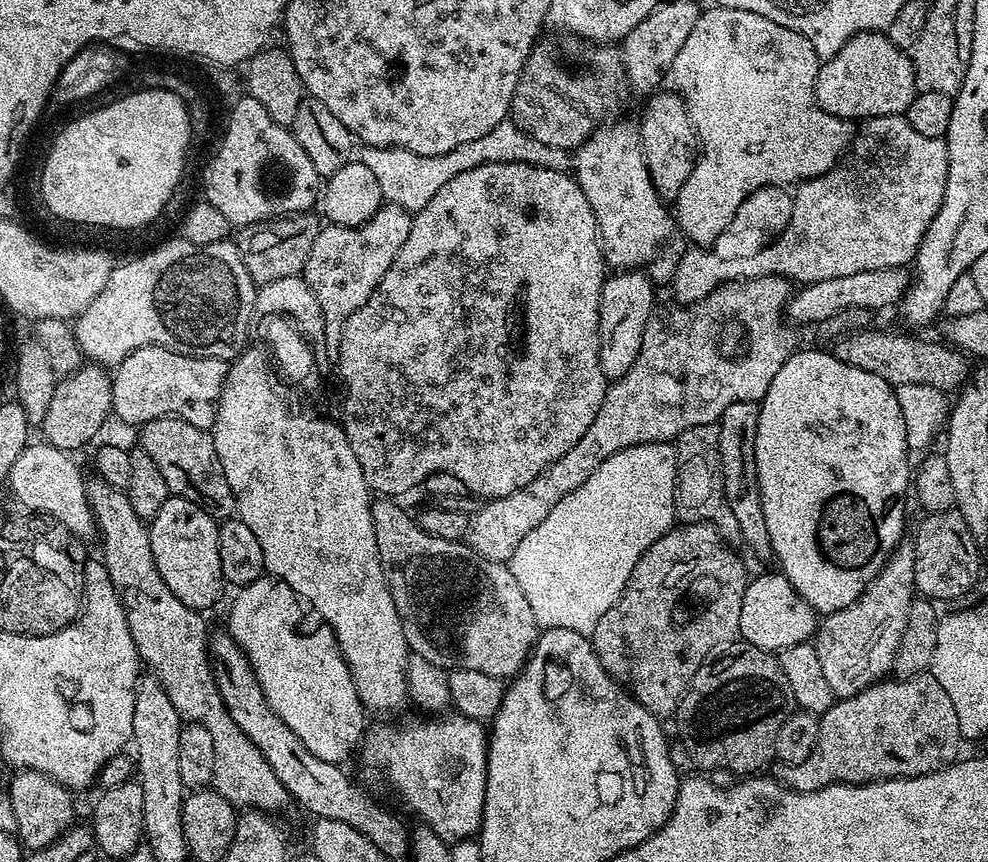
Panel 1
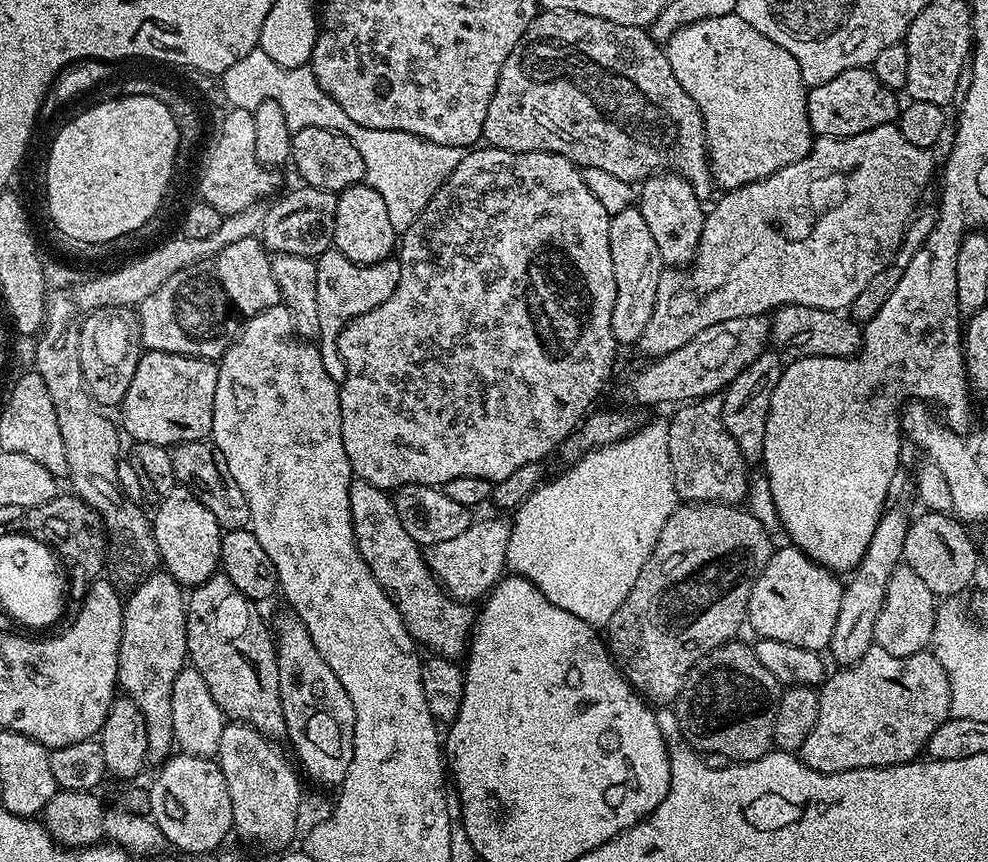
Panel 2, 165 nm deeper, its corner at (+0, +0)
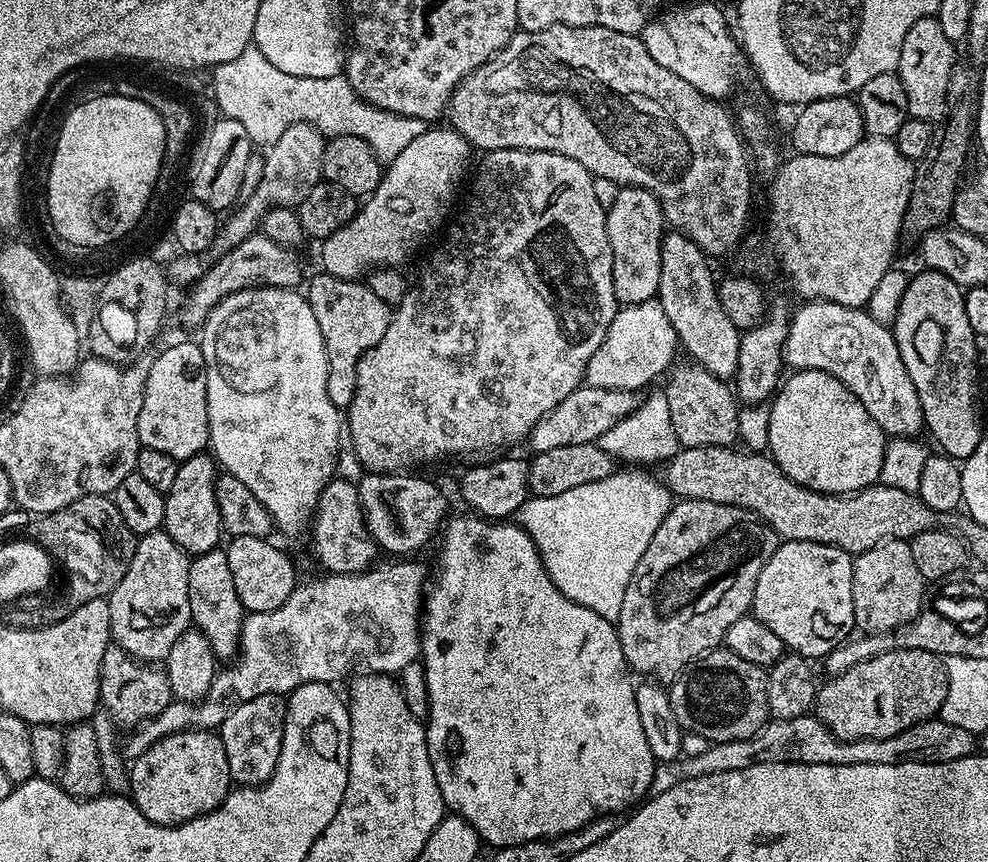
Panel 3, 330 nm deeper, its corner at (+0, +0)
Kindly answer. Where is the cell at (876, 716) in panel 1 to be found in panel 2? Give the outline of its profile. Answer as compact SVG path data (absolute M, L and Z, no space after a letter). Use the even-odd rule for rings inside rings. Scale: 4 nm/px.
M873 646L866 650L866 654L862 654L862 658L858 658L858 662L841 667L836 671L840 672L834 673L833 676L831 673L824 683L819 685L818 722L814 722L814 730L810 730L810 738L806 738L806 742L802 742L798 753L800 759L804 761L804 765L816 772L838 774L846 770L885 768L895 764L909 764L910 761L917 759L927 749L930 734L934 734L934 730L938 730L938 726L942 726L942 722L949 719L950 682L946 678L946 670L942 670L942 662L938 662L938 658L930 650L925 650L918 654L910 654L909 656L895 656L894 654L886 654L886 650Z

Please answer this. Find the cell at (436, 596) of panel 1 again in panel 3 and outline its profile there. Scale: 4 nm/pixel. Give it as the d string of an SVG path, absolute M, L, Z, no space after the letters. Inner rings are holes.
M333 478L322 490L316 504L316 514L312 517L312 548L320 559L320 564L332 574L342 572L367 572L377 563L376 539L364 521L364 511L360 509L360 490L355 483Z

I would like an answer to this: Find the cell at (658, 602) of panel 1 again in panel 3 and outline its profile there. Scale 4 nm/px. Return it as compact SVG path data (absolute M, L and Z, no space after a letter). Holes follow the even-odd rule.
M677 499L658 530L654 530L646 554L634 566L626 598L622 598L622 614L614 621L629 669L656 682L671 682L693 660L711 652L738 618L751 613L758 574L762 574L762 566L770 562L781 543L776 531L753 512L718 502Z

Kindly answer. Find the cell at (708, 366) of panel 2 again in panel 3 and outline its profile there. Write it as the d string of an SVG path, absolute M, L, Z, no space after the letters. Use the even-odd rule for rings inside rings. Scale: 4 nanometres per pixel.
M581 386L575 388L550 414L546 414L534 426L528 436L527 447L532 447L533 453L554 450L557 446L578 446L599 441L610 426L614 426L622 418L626 418L636 408L638 396L630 390L604 390L602 388L589 388Z

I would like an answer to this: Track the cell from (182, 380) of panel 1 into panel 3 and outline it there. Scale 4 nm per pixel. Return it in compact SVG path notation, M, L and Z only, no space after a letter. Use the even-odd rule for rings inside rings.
M199 343L172 344L148 366L138 438L143 447L162 450L177 462L199 456L209 447L206 410L206 362Z

